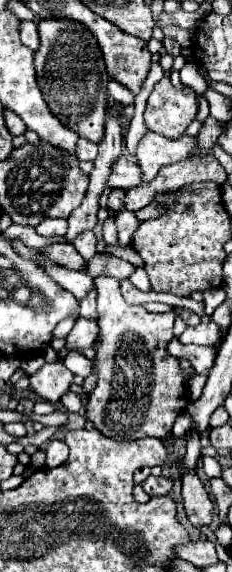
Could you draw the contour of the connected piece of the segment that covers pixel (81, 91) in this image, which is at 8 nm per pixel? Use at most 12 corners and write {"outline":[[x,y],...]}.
{"outline":[[41,20],[45,102],[91,142],[105,130],[109,76],[97,38]]}

